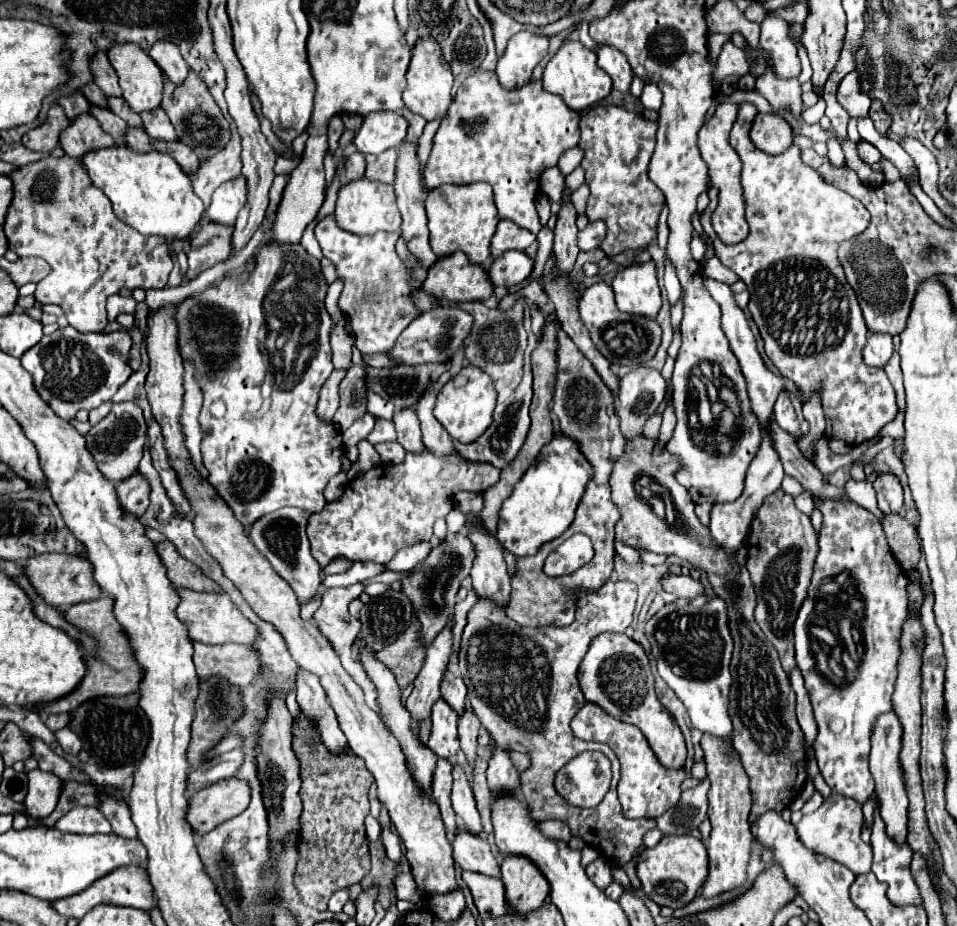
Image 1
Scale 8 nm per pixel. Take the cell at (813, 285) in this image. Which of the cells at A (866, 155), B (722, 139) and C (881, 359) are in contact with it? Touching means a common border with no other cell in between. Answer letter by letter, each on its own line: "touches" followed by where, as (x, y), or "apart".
A: apart
B: touches (741, 187)
C: touches (862, 355)

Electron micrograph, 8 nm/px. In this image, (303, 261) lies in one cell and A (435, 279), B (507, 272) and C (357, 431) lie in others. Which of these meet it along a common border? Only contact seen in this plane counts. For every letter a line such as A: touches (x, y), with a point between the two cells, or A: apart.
A: apart
B: apart
C: touches (342, 439)

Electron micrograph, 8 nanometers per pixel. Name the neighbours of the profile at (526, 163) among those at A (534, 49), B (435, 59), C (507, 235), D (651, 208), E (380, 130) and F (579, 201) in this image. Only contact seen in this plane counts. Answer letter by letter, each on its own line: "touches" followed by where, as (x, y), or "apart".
A: touches (509, 88)
B: touches (448, 107)
C: touches (519, 226)
D: touches (579, 130)
E: apart
F: apart

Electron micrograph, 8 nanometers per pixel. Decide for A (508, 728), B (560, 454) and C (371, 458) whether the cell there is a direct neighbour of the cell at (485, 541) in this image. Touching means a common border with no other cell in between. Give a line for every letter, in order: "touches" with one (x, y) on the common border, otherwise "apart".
A: touches (492, 601)
B: touches (500, 542)
C: apart

